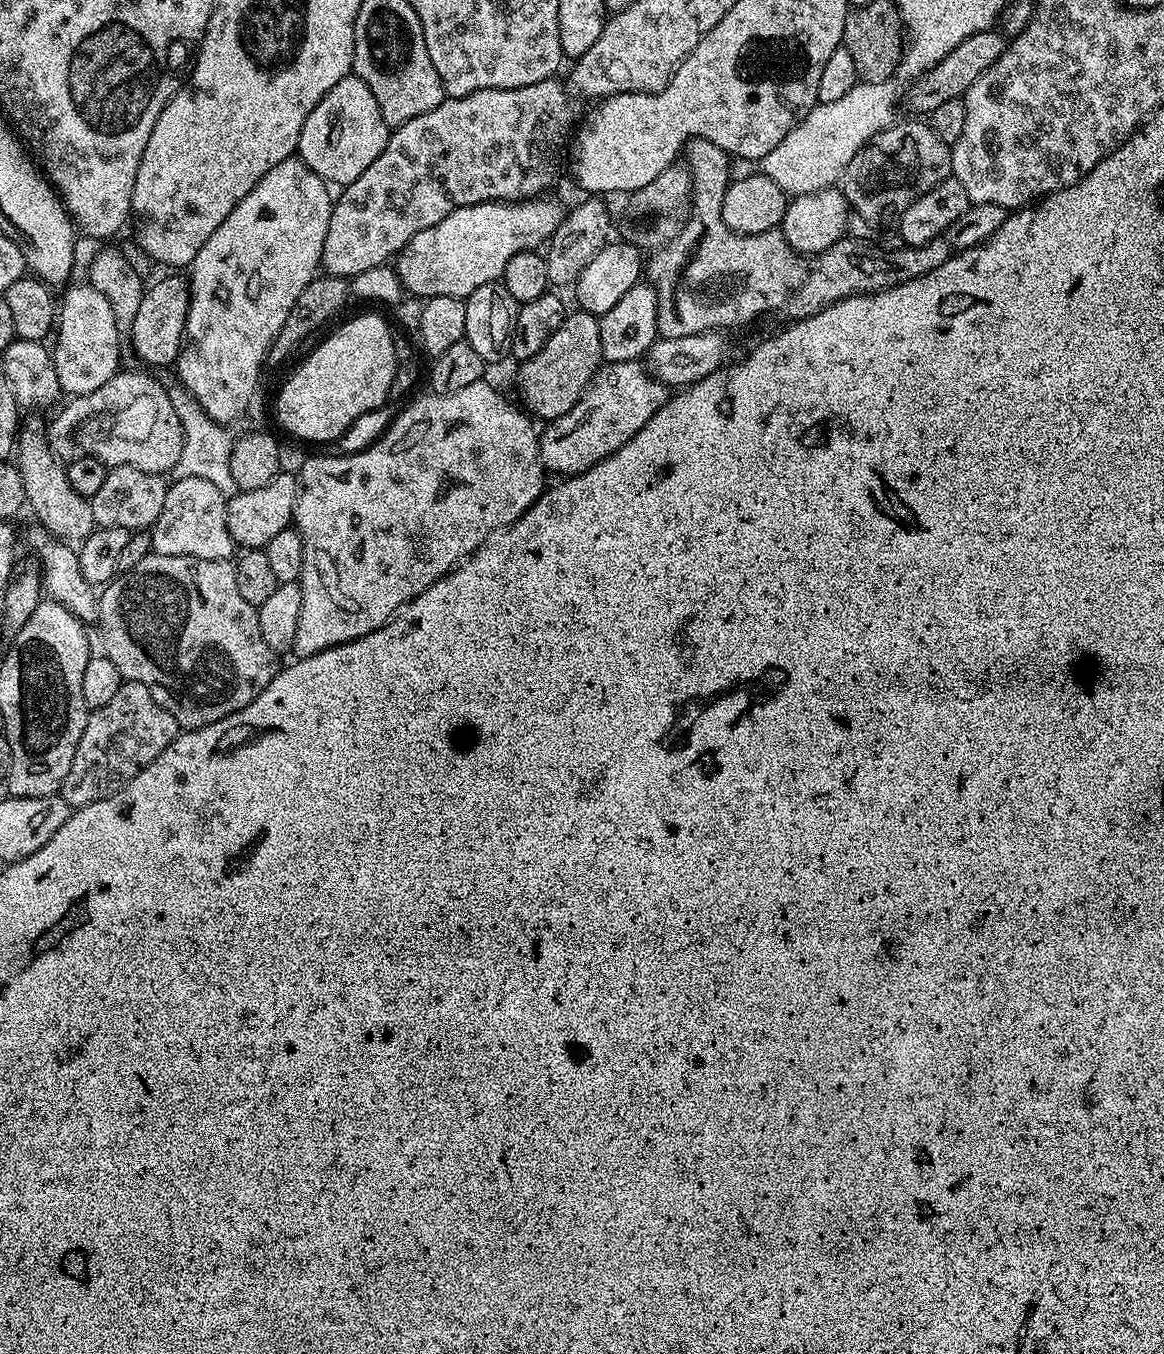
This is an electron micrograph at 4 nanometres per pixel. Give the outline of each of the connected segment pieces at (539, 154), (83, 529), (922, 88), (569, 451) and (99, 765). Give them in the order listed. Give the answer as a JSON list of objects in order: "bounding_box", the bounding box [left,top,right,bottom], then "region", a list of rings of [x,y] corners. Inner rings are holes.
[{"bounding_box":[323,78,578,278],"region":[[[553,78],[534,82],[534,86],[518,86],[514,90],[478,90],[474,94],[465,96],[449,96],[438,106],[434,106],[434,110],[426,110],[426,114],[418,114],[418,118],[410,118],[410,122],[395,125],[386,142],[386,150],[382,150],[382,154],[378,154],[378,158],[370,162],[367,170],[362,170],[358,179],[343,185],[341,192],[344,193],[335,197],[330,214],[330,226],[326,230],[323,271],[329,276],[345,278],[357,276],[362,274],[362,270],[370,270],[379,264],[388,264],[400,255],[401,250],[410,242],[410,238],[414,238],[414,234],[422,234],[422,230],[430,230],[430,226],[442,222],[442,218],[449,216],[456,208],[465,208],[471,204],[485,204],[491,200],[497,202],[531,200],[534,196],[547,193],[551,189],[548,187],[556,180],[556,171],[560,168],[560,155],[563,152],[565,155],[566,145],[578,124],[576,104],[572,101],[573,93],[567,87],[564,89],[558,81],[559,79]]]},{"bounding_box":[14,421,95,542],"region":[[[23,421],[14,449],[14,463],[22,474],[27,511],[36,515],[35,523],[46,529],[57,540],[79,542],[95,530],[94,510],[89,497],[82,496],[70,486],[68,469],[48,443],[45,421]]]},{"bounding_box":[908,30,1005,114],"region":[[[996,30],[970,34],[970,38],[958,42],[958,46],[954,46],[954,50],[950,50],[950,54],[942,58],[942,62],[935,64],[909,87],[913,87],[908,92],[908,104],[916,111],[913,113],[927,114],[934,110],[934,106],[942,106],[942,102],[964,97],[970,86],[974,86],[974,82],[978,82],[978,78],[986,74],[990,66],[994,66],[994,62],[1004,53],[1005,47],[1005,37]]]},{"bounding_box":[539,360,669,478],"region":[[[634,360],[601,363],[578,402],[562,418],[543,425],[539,433],[540,461],[549,473],[561,472],[559,475],[564,478],[578,476],[626,446],[669,399],[669,389],[643,363]]]},{"bounding_box":[59,680,181,810],"region":[[[124,680],[106,706],[89,711],[86,730],[82,730],[82,738],[78,738],[78,750],[74,750],[70,774],[66,774],[59,795],[75,810],[114,794],[126,786],[130,778],[150,766],[150,762],[154,762],[154,758],[158,758],[181,731],[174,714],[162,710],[162,706],[154,702],[154,694],[150,694],[142,682]]]}]

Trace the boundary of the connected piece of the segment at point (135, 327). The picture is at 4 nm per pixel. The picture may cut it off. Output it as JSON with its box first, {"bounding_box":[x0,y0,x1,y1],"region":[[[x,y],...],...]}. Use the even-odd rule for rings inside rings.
{"bounding_box":[130,274,192,368],"region":[[[168,274],[164,276],[157,284],[149,283],[144,290],[144,297],[138,309],[138,314],[134,315],[134,320],[130,329],[132,335],[132,348],[136,351],[136,356],[144,364],[153,364],[156,368],[164,368],[175,365],[180,356],[180,348],[184,344],[184,331],[186,330],[186,318],[190,310],[190,300],[192,294],[190,284],[187,279],[184,280],[180,274]]]}

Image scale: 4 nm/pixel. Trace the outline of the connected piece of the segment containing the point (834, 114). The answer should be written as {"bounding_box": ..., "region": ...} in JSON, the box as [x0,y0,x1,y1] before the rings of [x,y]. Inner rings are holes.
{"bounding_box":[759,82,897,197],"region":[[[857,82],[854,90],[850,90],[850,94],[845,94],[844,97],[838,98],[838,102],[817,104],[810,110],[810,114],[806,114],[794,125],[790,134],[786,134],[786,138],[782,138],[782,142],[778,142],[778,146],[774,146],[774,150],[770,150],[770,154],[766,154],[764,159],[759,161],[759,171],[774,182],[778,182],[778,186],[782,186],[782,190],[793,197],[805,196],[808,192],[817,192],[823,188],[833,187],[846,170],[850,158],[854,158],[854,154],[858,154],[858,150],[865,148],[882,129],[888,128],[897,119],[894,85],[895,83],[892,82],[887,84]]]}

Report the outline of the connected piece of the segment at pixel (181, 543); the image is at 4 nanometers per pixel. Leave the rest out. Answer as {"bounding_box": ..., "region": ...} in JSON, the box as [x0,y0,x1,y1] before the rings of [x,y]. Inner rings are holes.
{"bounding_box":[150,477,236,559],"region":[[[196,477],[174,480],[168,487],[163,512],[150,529],[153,553],[164,557],[231,559],[236,545],[226,526],[226,508],[227,497],[209,480]]]}

